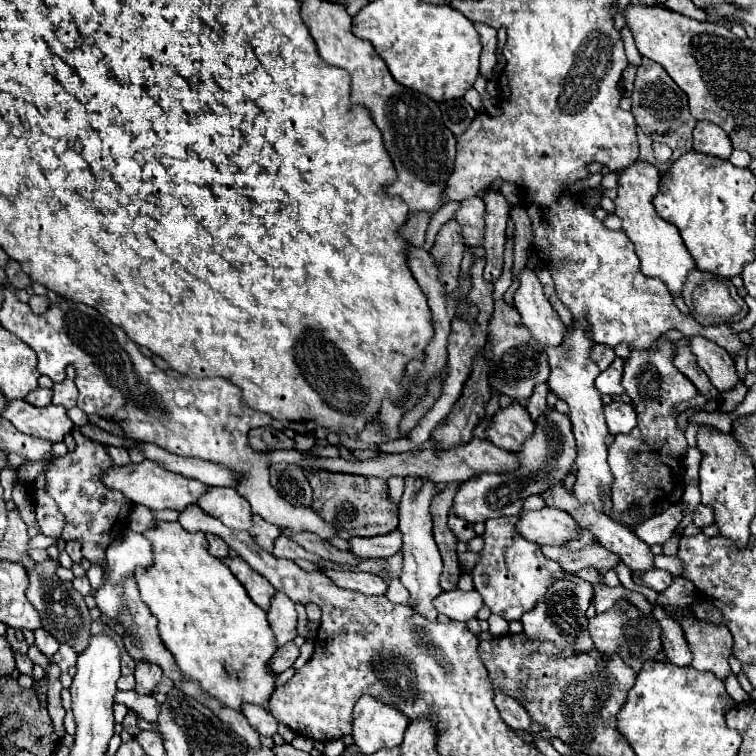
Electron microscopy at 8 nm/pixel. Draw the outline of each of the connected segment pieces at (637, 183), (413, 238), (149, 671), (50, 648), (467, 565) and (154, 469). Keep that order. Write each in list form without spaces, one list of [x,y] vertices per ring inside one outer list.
[[[636,160],[632,166],[622,170],[622,174],[618,176],[618,196],[614,200],[616,216],[622,220],[624,234],[636,246],[636,254],[642,262],[642,274],[660,278],[672,294],[680,296],[686,274],[694,268],[694,258],[686,250],[678,228],[662,220],[652,206],[652,198],[658,192],[658,182],[660,182],[660,172],[654,164]]]
[[[412,212],[406,224],[400,229],[400,235],[409,245],[421,248],[425,242],[425,232],[431,221],[432,214],[422,212]]]
[[[138,662],[134,676],[136,676],[136,688],[134,690],[138,694],[152,694],[154,688],[156,688],[156,684],[162,678],[162,670],[158,666],[154,666],[154,664]]]
[[[36,630],[34,632],[36,634],[36,646],[38,646],[38,650],[44,654],[44,656],[54,656],[56,654],[56,650],[58,650],[58,642],[46,632],[46,630]]]
[[[462,552],[462,554],[458,554],[458,562],[460,562],[460,568],[462,568],[464,572],[470,572],[472,568],[474,568],[476,560],[479,558],[479,553],[474,552]]]
[[[144,460],[140,464],[126,464],[126,466],[110,466],[104,474],[102,474],[102,482],[106,488],[110,490],[118,490],[122,492],[130,502],[134,504],[142,504],[150,510],[176,510],[182,512],[188,504],[196,504],[198,498],[206,492],[206,486],[198,480],[192,478],[184,478],[180,474],[168,472],[164,468],[160,468],[156,462]]]

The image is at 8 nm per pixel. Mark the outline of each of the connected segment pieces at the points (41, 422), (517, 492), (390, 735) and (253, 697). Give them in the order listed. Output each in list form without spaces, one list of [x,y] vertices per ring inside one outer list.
[[[12,400],[2,410],[2,416],[22,434],[50,442],[62,442],[62,438],[74,428],[72,420],[66,416],[66,408],[56,404],[36,408],[26,400]]]
[[[550,410],[548,416],[536,420],[534,436],[522,446],[520,452],[516,452],[520,468],[510,474],[480,474],[476,478],[462,482],[460,490],[454,496],[452,512],[470,524],[486,522],[498,516],[514,516],[522,510],[524,498],[544,492],[544,488],[562,482],[566,474],[572,470],[576,454],[578,450],[572,436],[570,418],[560,414],[558,410]]]
[[[362,696],[354,706],[352,738],[360,754],[374,754],[380,748],[400,746],[408,728],[408,718],[396,708]]]
[[[156,522],[144,536],[152,542],[152,566],[136,570],[134,578],[142,600],[158,618],[158,632],[164,646],[172,652],[176,664],[188,680],[200,682],[202,690],[212,694],[224,706],[240,710],[242,702],[266,706],[274,690],[274,674],[266,668],[274,654],[274,634],[266,620],[266,612],[252,604],[244,586],[218,558],[208,552],[208,542],[202,532],[186,532],[178,522]]]

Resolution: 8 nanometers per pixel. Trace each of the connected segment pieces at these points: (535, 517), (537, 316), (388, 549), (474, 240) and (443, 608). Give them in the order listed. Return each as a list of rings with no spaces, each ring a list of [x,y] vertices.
[[[542,508],[536,512],[522,510],[520,512],[520,522],[518,522],[518,532],[540,546],[566,546],[580,534],[576,530],[574,518],[568,518],[566,512],[554,510],[554,508]]]
[[[522,268],[520,288],[514,294],[514,306],[522,316],[522,324],[534,334],[538,342],[542,342],[542,346],[558,346],[562,342],[566,326],[544,296],[536,268]]]
[[[400,530],[372,538],[350,538],[350,552],[358,558],[390,558],[400,552]]]
[[[480,196],[474,198],[466,198],[462,202],[462,208],[458,210],[458,214],[454,216],[460,226],[462,226],[462,236],[466,246],[480,246],[482,240],[482,232],[484,232],[484,200]]]
[[[462,590],[442,592],[432,602],[440,614],[448,616],[450,620],[458,620],[458,622],[468,622],[468,620],[476,618],[476,612],[484,604],[476,590],[472,590],[472,592],[462,592]]]

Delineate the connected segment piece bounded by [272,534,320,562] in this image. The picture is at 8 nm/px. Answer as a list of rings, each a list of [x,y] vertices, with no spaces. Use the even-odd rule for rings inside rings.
[[[280,534],[278,538],[276,538],[276,542],[274,542],[274,552],[272,552],[274,556],[278,556],[278,558],[290,558],[290,560],[296,560],[296,558],[306,558],[306,560],[312,560],[312,562],[316,562],[316,560],[320,560],[316,554],[310,554],[310,552],[306,552],[300,544],[296,544],[290,536],[286,536],[286,534]]]

